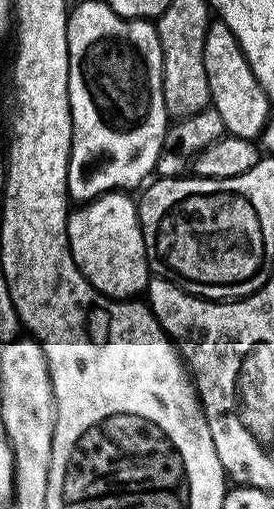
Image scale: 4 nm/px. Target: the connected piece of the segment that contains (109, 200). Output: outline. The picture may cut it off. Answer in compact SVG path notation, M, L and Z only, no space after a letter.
M129 192L106 193L94 201L85 202L66 218L66 238L76 267L88 279L97 293L111 299L134 299L145 294L151 279L150 264L144 247L144 235L138 218L137 200Z

